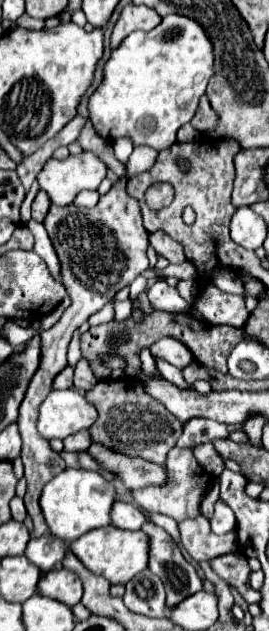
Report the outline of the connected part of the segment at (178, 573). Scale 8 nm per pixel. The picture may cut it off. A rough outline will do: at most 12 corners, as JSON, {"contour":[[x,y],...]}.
{"contour":[[154,523],[150,571],[166,587],[166,605],[174,609],[202,589],[174,539]]}

